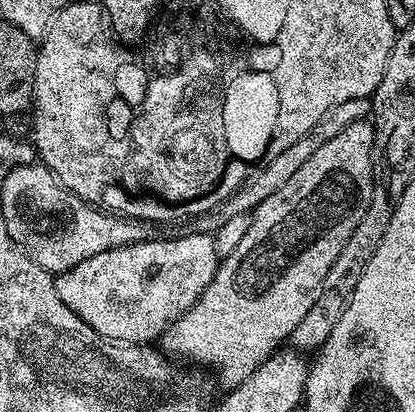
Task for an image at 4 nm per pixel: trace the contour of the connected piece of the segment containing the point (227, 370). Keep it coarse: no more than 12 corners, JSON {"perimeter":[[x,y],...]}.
{"perimeter":[[371,121],[342,128],[251,212],[158,342],[260,369],[366,216]]}

